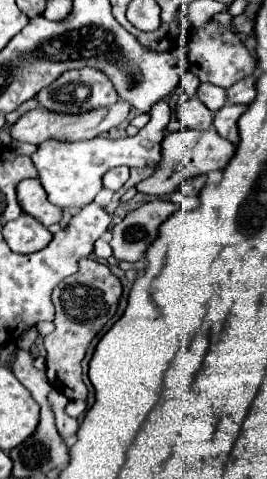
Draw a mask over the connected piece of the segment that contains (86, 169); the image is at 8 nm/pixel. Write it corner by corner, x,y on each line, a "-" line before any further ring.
169,97
159,101
150,111
150,121
135,135
125,139
87,139
87,141
73,141
73,143
61,143
61,141
45,141
39,145
37,153
31,155
37,171
39,181
43,189
49,195
49,201
57,207
85,207
89,205
95,195
101,191
101,177
117,167
117,165
137,165
137,167
157,167
161,159
161,141
165,137
165,127
169,123

